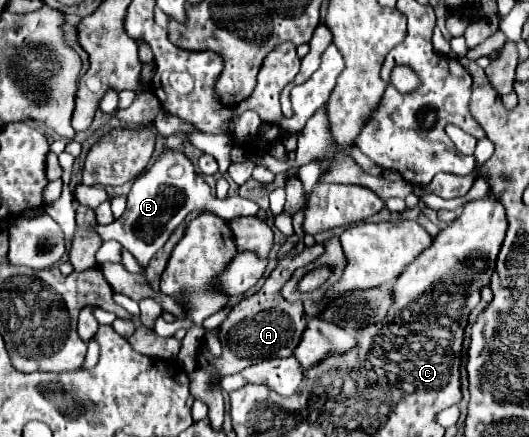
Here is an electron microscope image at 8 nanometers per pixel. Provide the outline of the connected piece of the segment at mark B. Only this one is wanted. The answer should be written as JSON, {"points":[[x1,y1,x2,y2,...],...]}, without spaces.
{"points":[[165,151,151,169,143,171,131,187,131,193,127,197,127,211,123,213,121,219,113,221,111,225,97,227,97,233,101,235,103,241,115,239,123,247,127,247,137,263,147,269,151,257,165,245,173,229,187,217,189,211,193,209,207,209,213,211,215,215,223,219,235,219,235,217,249,217,259,211,257,203,243,199,243,197,227,197,227,199,217,199,209,193,209,185,195,173,195,167,191,161,177,153,177,151]]}

